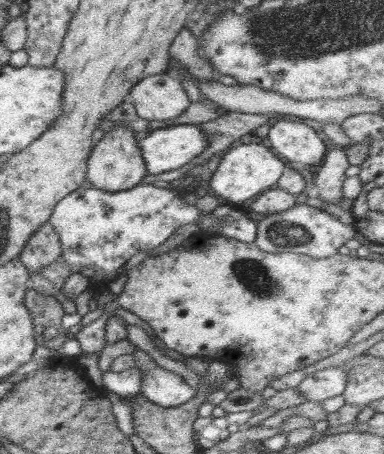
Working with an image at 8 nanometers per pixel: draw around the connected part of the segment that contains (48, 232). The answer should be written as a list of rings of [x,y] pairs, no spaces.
[[[49,222],[28,240],[20,255],[19,260],[29,275],[40,273],[61,258],[61,243]]]

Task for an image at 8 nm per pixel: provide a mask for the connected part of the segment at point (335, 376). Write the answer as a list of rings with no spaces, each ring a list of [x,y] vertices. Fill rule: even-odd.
[[[335,366],[308,374],[296,389],[306,397],[306,401],[322,402],[326,398],[343,395],[347,382],[346,367]]]

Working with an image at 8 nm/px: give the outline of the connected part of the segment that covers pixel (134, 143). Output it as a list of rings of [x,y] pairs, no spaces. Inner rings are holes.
[[[114,126],[114,128],[104,132],[102,139],[91,148],[87,160],[87,181],[98,190],[110,193],[128,190],[140,185],[147,174],[147,166],[142,156],[142,150],[138,147],[138,141],[131,128]]]

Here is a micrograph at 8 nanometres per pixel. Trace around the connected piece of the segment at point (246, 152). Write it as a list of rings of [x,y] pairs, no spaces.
[[[260,142],[240,144],[222,156],[222,160],[214,172],[209,185],[216,195],[234,204],[242,204],[245,200],[260,195],[266,188],[274,188],[276,182],[286,169],[286,163],[277,154]]]

